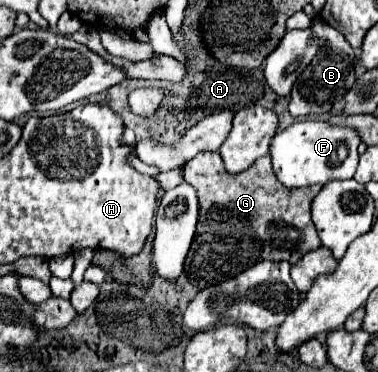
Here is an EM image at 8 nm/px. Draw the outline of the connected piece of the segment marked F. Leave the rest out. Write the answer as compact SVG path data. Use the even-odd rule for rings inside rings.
M301 120L287 130L277 132L271 140L273 170L279 182L289 188L301 188L309 184L327 184L331 180L352 179L359 163L359 134L347 126L335 126L321 120Z

